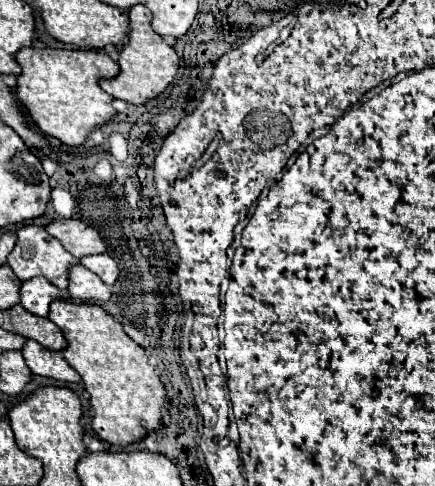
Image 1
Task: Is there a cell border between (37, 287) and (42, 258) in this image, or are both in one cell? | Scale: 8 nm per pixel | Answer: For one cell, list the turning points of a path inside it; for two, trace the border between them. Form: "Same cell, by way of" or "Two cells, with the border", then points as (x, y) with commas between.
Two cells, with the border (21, 281), (43, 276), (53, 284), (53, 287), (67, 290)

